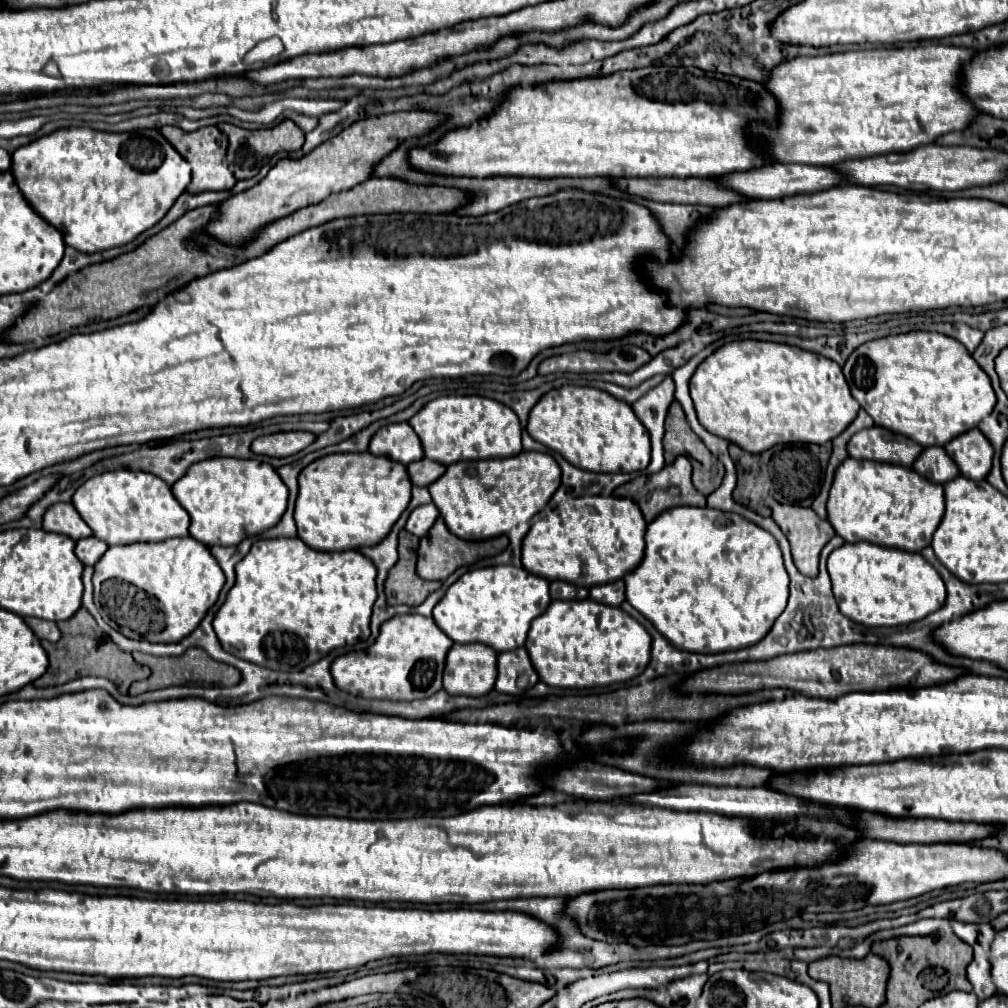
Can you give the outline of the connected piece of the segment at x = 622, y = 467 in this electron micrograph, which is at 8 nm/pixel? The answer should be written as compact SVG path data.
M562 386L544 394L530 412L528 434L548 450L562 454L570 464L588 472L642 472L650 462L650 434L632 412L632 406L596 388Z

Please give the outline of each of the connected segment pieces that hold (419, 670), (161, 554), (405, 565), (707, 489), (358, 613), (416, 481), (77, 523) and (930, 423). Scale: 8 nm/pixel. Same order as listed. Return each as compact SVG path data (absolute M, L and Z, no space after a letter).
M420 614L394 616L380 626L380 636L364 654L338 656L332 666L336 686L352 696L368 700L420 700L442 690L442 672L446 652L454 642L434 624L432 618Z
M170 538L162 542L138 542L132 546L110 546L94 566L94 602L108 626L132 640L146 642L180 642L192 634L206 612L218 600L224 586L224 572L208 546L186 538Z
M400 532L400 542L398 542L398 554L400 560L396 562L396 568L388 574L386 580L386 598L388 606L420 606L426 596L442 586L442 582L426 582L420 580L416 574L416 548L418 548L420 538L416 538L410 532Z
M674 402L666 416L664 434L664 458L672 464L676 456L686 456L692 464L692 482L698 492L712 494L724 478L724 466L720 460L704 446L704 442L690 430L684 410Z
M300 538L256 540L248 556L236 566L236 584L214 618L214 632L222 648L242 660L270 670L304 670L330 650L356 644L370 636L370 614L376 602L376 566L356 550L318 552Z
M428 458L416 460L408 464L408 474L414 486L430 486L434 480L438 480L446 472L446 466Z
M60 502L54 504L46 510L44 514L44 526L46 532L56 532L56 534L64 534L70 536L72 540L80 540L80 538L88 538L94 532L88 528L88 524L80 518L80 514L76 512L76 508L68 502Z
M908 332L870 340L852 352L846 360L844 376L852 390L852 396L872 416L876 426L900 432L920 446L944 446L954 436L976 428L976 424L988 416L996 406L996 396L986 372L976 364L968 350L954 338L938 332Z

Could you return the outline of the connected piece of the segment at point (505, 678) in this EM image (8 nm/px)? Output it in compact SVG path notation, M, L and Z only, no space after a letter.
M516 648L516 652L498 654L498 678L494 690L504 694L520 696L538 682L538 674L532 668L526 648Z

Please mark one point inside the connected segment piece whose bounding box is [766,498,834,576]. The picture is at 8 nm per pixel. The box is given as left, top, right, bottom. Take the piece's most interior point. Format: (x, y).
(808, 534)

